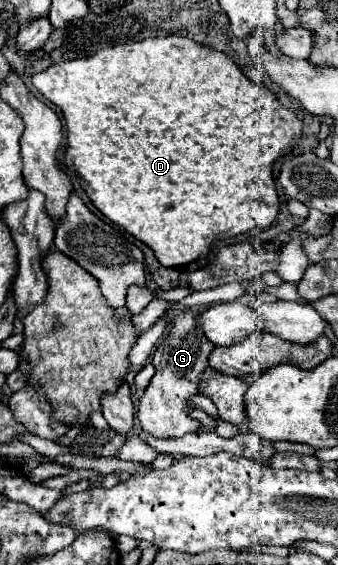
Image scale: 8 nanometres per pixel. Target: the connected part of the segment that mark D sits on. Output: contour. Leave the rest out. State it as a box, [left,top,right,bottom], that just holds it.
[32,36,302,266]

